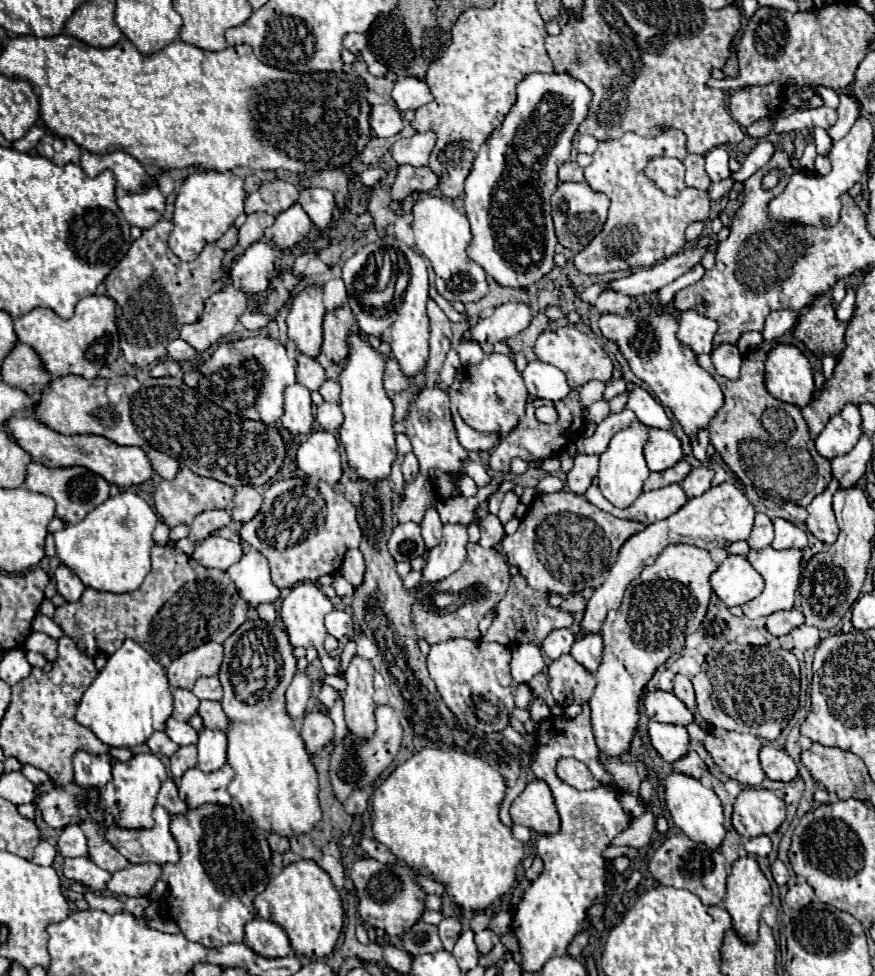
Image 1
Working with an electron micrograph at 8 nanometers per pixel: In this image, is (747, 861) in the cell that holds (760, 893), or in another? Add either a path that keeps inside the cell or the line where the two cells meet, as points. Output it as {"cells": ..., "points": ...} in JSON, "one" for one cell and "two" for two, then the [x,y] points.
{"cells":"one","points":[[750,878]]}

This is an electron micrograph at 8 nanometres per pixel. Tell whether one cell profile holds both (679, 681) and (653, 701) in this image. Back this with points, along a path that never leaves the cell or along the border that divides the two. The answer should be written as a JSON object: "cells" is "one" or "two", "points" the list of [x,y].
{"cells":"two","points":[[672,691],[680,700],[682,700],[682,702],[684,702],[684,704],[686,704],[688,710],[690,710],[690,712],[693,713]]}

